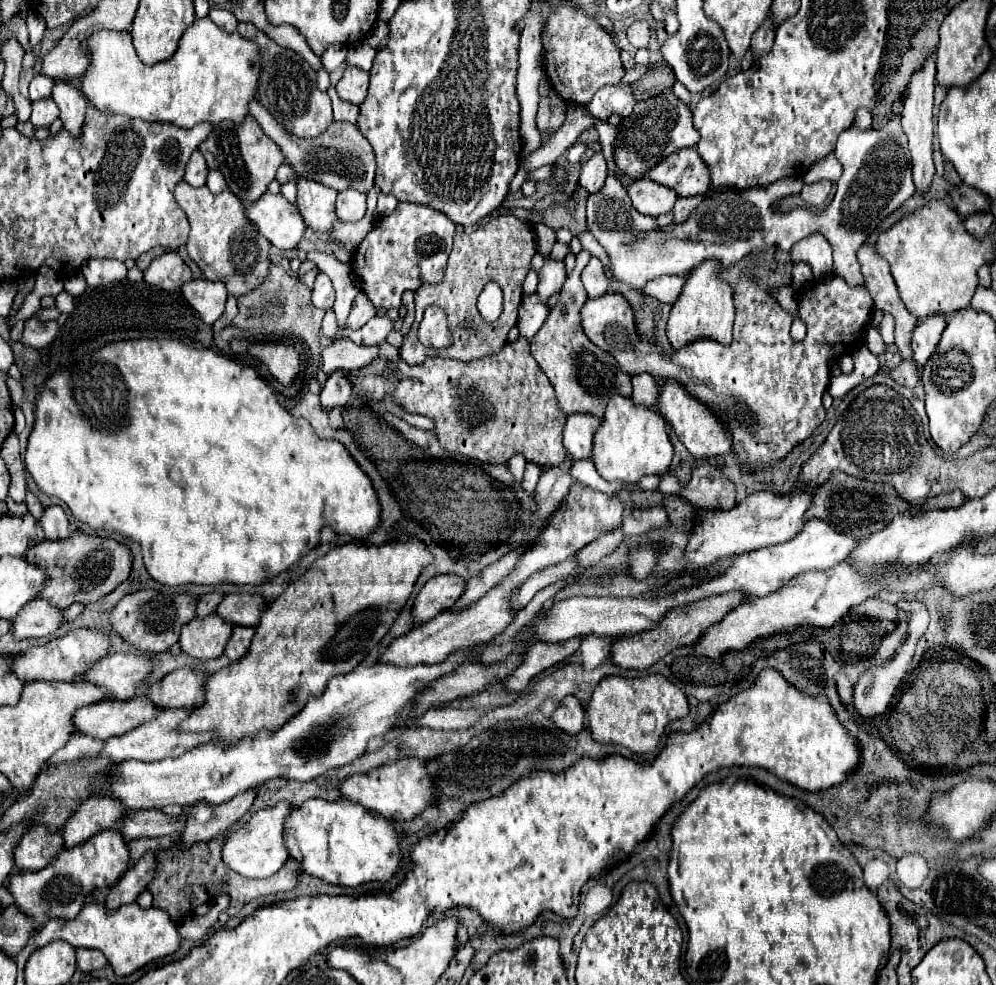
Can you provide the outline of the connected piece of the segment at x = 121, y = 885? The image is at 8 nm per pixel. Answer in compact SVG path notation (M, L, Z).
M149 852L147 856L143 856L141 860L137 860L133 864L131 870L125 872L125 876L117 882L117 886L113 886L105 898L105 908L107 912L113 912L115 908L123 906L123 904L131 904L137 900L139 892L147 888L147 882L153 878L155 874L155 866L157 866L157 854Z

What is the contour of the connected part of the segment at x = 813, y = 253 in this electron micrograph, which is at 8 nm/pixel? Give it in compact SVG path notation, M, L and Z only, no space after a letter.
M815 234L809 236L801 242L797 242L791 248L791 262L805 262L811 266L815 280L827 278L833 274L833 256L831 256L831 246L827 244L827 240L823 240L823 236Z

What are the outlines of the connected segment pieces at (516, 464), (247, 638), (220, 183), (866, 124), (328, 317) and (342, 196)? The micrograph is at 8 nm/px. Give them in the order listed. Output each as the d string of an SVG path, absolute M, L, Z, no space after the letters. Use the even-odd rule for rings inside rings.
M519 454L511 456L511 460L507 462L507 468L509 468L509 472L513 474L513 478L515 478L517 482L521 482L521 478L523 478L523 472L525 472L525 464L527 464L525 456L519 456Z
M235 626L233 628L233 636L225 648L225 654L229 656L231 662L241 660L245 656L245 652L251 646L251 638L255 634L255 628L245 628L245 626Z
M209 170L209 176L207 176L207 188L213 192L213 194L219 194L227 188L227 182L223 180L223 174L217 172L217 170Z
M857 108L855 126L861 128L861 130L869 130L869 128L871 128L871 112L865 110L865 108Z
M331 309L326 311L325 318L323 318L323 326L321 326L321 332L325 338L331 338L335 340L335 336L339 334L341 326L337 325L337 322L334 318L334 313Z
M343 190L337 196L337 216L343 222L357 222L365 216L365 194L355 190Z

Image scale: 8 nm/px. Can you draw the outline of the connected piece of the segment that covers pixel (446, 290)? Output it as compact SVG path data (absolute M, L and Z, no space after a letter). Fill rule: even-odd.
M513 214L491 218L479 230L471 234L455 236L455 244L447 262L447 267L451 267L451 270L445 272L445 278L439 284L423 284L423 288L415 292L415 322L403 340L401 358L409 362L423 362L427 356L431 358L441 356L441 358L469 362L499 352L507 344L507 334L517 322L517 308L523 298L521 286L525 282L525 276L531 270L531 258L535 252L537 246L533 240L533 228ZM491 280L495 280L501 286L505 294L505 306L499 320L489 324L481 318L477 310L477 298L485 288L485 284ZM433 304L443 308L449 316L449 328L453 330L453 338L455 338L451 348L431 350L424 347L417 338L417 328L423 318L423 312L427 306Z

